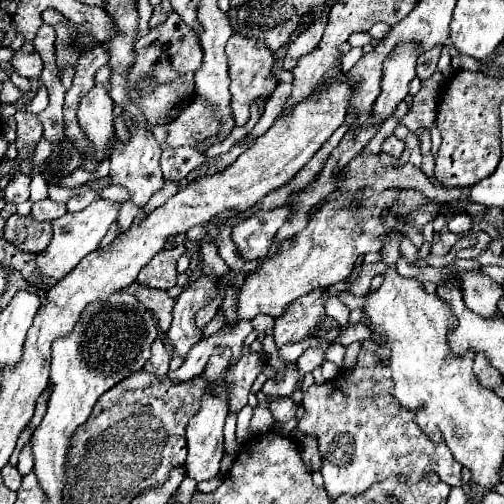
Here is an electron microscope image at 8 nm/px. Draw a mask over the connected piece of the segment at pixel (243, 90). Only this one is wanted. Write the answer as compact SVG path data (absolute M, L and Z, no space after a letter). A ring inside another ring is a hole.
M233 34L227 42L227 58L229 58L229 76L231 76L231 94L233 94L233 114L237 126L243 126L249 120L249 104L255 98L261 96L271 96L273 90L277 88L279 80L273 74L273 64L275 64L275 54L263 46L259 40L253 38L243 38L239 34Z

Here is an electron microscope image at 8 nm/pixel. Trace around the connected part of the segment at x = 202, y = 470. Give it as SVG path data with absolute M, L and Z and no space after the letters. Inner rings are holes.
M217 346L209 358L209 364L203 372L203 380L209 384L207 390L201 396L201 406L197 410L197 414L189 420L187 424L187 476L191 476L193 480L201 482L207 478L213 478L219 474L219 462L223 458L223 426L225 426L225 418L229 414L229 406L227 406L227 390L225 390L225 370L231 364L231 350L227 346Z

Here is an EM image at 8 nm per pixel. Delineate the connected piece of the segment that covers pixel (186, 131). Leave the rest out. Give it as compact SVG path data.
M195 96L195 102L189 104L173 122L167 124L165 144L169 148L179 146L195 146L205 138L213 136L219 130L219 120L211 106L203 102L203 98Z

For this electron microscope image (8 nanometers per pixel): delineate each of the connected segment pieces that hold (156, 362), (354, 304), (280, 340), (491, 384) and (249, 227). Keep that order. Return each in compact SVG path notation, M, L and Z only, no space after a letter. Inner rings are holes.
M155 340L153 346L151 346L151 358L149 362L145 364L145 370L155 374L155 376L167 376L169 374L169 354L163 346L161 340Z
M339 292L337 296L339 296L339 300L341 300L347 308L351 308L351 310L355 310L355 308L363 308L363 306L365 306L365 302L367 302L367 296L357 298L357 296L349 294L349 292Z
M313 290L297 298L291 306L287 306L283 318L277 318L273 326L277 348L289 342L301 342L311 332L315 332L319 320L325 316L323 304L325 304L323 290Z
M475 354L475 366L473 366L477 378L479 378L479 384L483 388L489 388L489 390L495 390L497 386L503 384L503 378L501 378L501 372L495 370L487 358L483 354Z
M285 204L277 210L261 210L253 218L239 222L233 228L233 242L239 248L239 254L247 260L265 258L269 246L275 238L275 232L289 218L291 208Z

